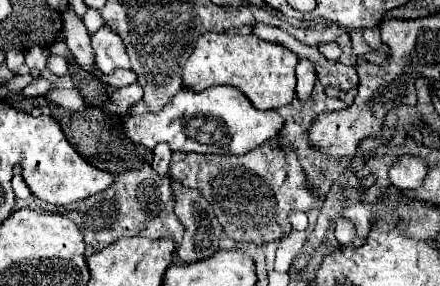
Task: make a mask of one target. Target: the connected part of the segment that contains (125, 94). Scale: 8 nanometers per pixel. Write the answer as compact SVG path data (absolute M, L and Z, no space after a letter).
M138 82L129 85L129 87L121 87L109 93L109 101L105 105L105 111L109 113L117 113L117 115L125 115L129 111L129 107L137 105L141 101L141 85Z

